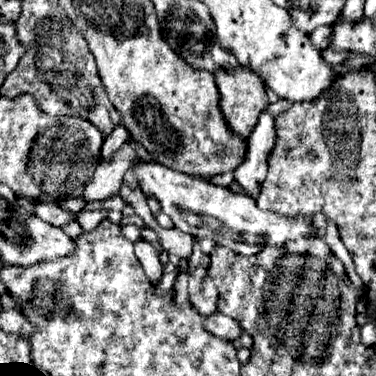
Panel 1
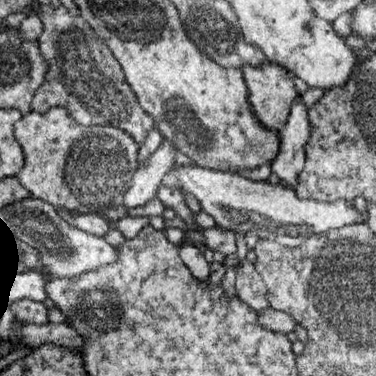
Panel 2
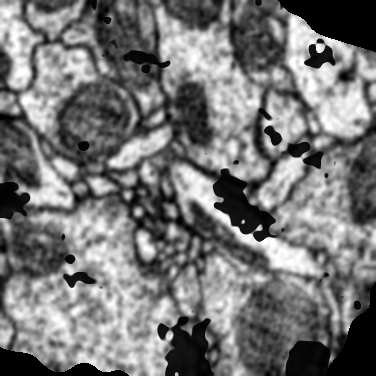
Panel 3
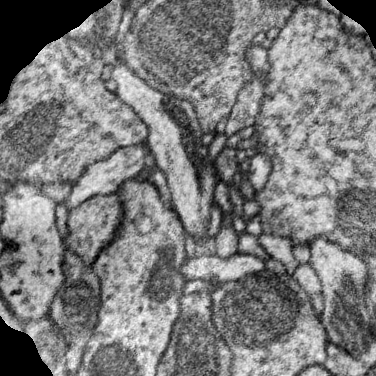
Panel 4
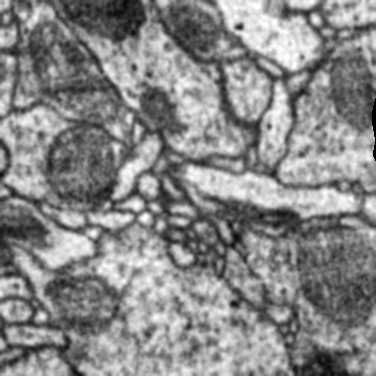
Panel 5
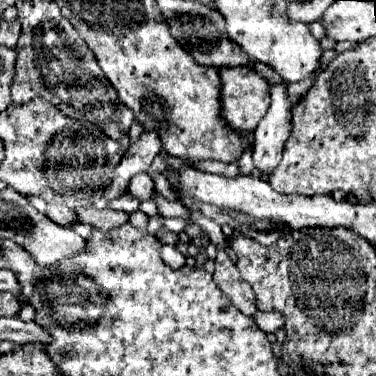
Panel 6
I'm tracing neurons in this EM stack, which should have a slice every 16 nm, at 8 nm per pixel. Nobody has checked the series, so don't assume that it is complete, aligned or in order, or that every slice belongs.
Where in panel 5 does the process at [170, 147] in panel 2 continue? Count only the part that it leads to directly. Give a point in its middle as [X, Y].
[142, 157]

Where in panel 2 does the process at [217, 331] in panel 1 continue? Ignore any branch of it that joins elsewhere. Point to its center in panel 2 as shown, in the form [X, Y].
[277, 321]

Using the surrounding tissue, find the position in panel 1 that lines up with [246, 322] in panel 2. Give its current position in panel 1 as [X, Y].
[194, 325]

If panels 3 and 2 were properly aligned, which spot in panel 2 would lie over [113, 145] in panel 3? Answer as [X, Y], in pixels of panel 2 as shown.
[124, 183]

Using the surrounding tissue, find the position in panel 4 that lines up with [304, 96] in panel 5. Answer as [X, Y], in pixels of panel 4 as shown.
[61, 174]

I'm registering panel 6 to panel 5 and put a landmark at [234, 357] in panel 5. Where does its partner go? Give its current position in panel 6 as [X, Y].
[219, 362]

